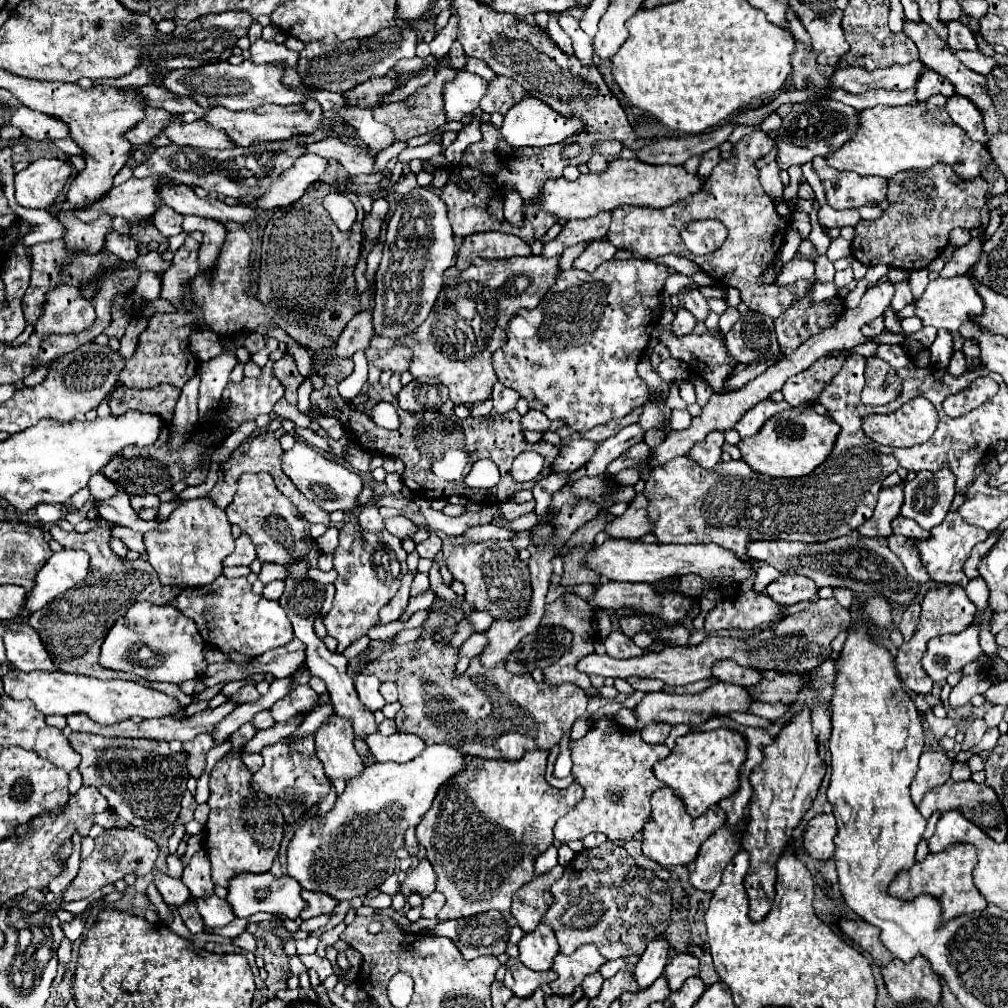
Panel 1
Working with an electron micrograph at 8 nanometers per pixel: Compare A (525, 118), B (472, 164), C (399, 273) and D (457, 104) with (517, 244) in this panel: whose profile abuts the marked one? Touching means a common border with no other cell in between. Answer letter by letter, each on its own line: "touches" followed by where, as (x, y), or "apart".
A: apart
B: touches (498, 231)
C: touches (456, 253)
D: apart

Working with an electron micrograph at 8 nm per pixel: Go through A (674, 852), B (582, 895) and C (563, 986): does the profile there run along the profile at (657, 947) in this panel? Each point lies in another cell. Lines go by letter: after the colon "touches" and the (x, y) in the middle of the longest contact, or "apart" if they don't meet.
A: apart
B: touches (649, 943)
C: apart

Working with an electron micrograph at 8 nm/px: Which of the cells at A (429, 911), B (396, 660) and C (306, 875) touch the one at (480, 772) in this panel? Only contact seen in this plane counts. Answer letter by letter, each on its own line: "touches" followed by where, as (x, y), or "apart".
A: touches (444, 901)
B: touches (508, 760)
C: touches (441, 787)

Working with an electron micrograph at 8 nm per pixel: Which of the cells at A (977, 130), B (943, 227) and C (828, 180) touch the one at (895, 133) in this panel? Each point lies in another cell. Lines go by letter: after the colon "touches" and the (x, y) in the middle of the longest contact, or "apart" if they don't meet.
A: touches (961, 127)
B: touches (933, 166)
C: touches (852, 171)

